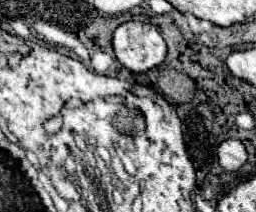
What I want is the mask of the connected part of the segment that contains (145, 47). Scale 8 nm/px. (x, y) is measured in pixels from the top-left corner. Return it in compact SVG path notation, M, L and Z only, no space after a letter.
M137 20L125 22L115 30L113 48L117 60L133 72L147 72L159 66L167 54L165 40L157 28Z

